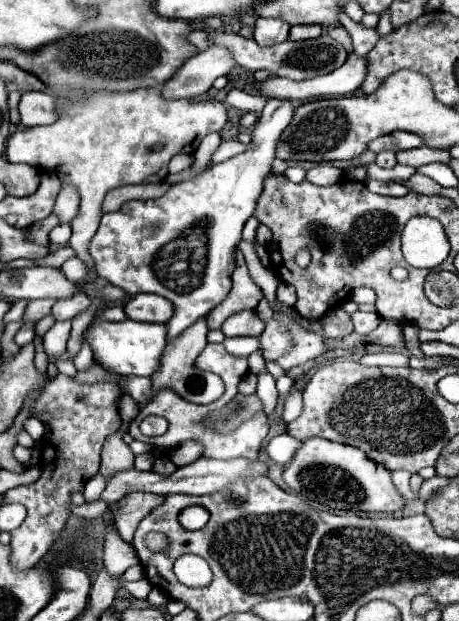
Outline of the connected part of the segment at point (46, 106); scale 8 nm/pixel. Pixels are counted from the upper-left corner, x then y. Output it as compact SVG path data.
M42 91L22 93L20 99L20 123L24 127L48 125L56 121L56 97Z

